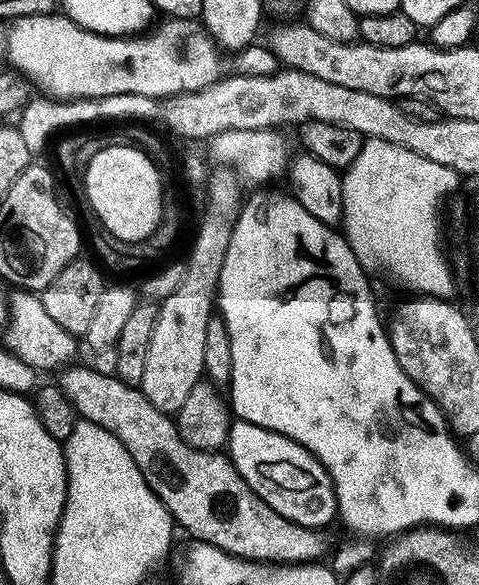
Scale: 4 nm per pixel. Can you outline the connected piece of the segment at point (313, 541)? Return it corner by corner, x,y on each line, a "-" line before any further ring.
73,363
59,374
61,377
58,378
58,384
66,399
70,399
70,403
83,420
110,431
122,442
156,498
168,508
173,522
189,533
189,538
204,541
226,551
232,557
243,557
246,561
302,565
325,560
328,548
329,553
333,548
332,537
327,528
295,525
290,519
278,515
278,511
267,505
253,491
250,483
246,483
231,456
220,451
190,447
182,439
175,420
169,414
158,411
158,407
154,407
154,403
150,403
150,399
146,399
146,395
137,386
128,385
117,376
100,375
87,364
80,364

